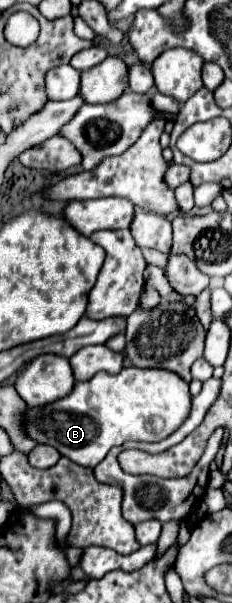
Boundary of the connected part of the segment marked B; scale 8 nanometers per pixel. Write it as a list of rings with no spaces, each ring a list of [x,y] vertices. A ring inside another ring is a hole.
[[[126,366],[120,374],[100,372],[88,382],[78,382],[74,390],[44,408],[28,408],[28,436],[38,444],[54,446],[62,456],[80,466],[94,468],[114,446],[128,440],[160,442],[168,438],[188,418],[192,396],[188,382],[164,368]]]

